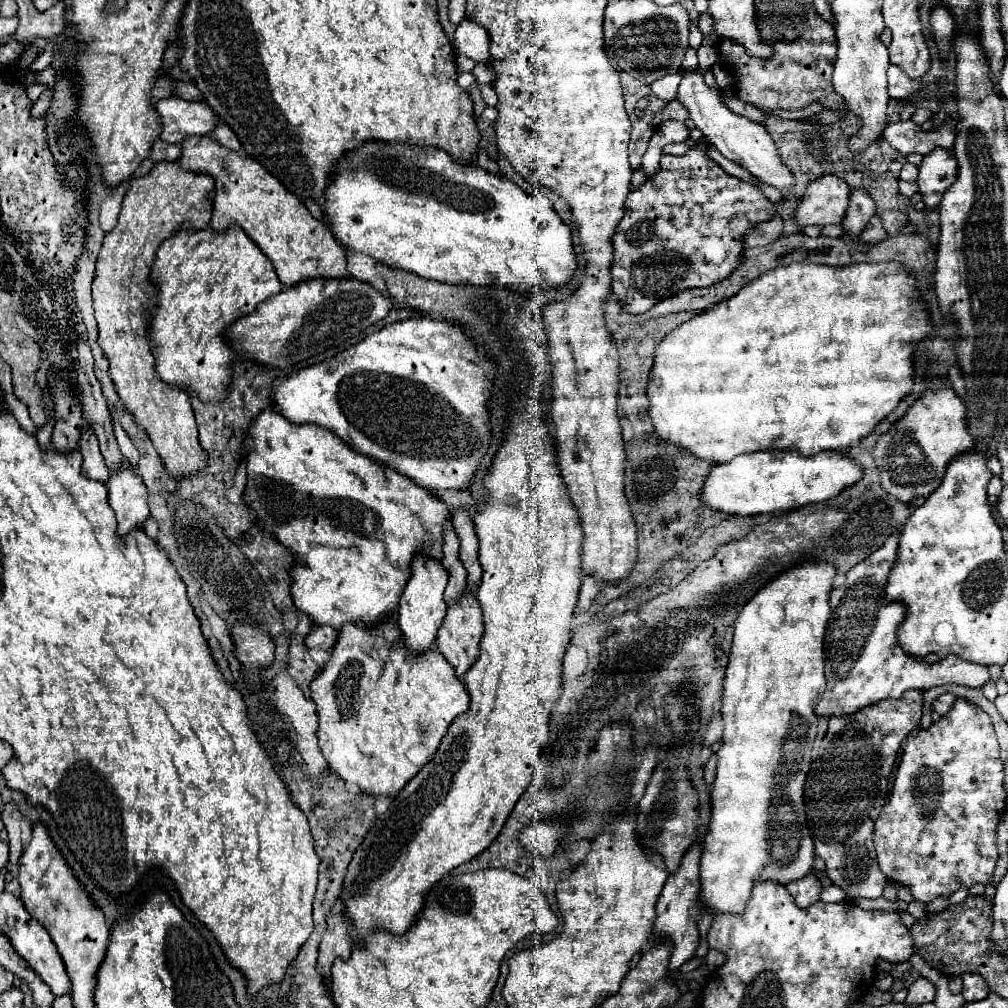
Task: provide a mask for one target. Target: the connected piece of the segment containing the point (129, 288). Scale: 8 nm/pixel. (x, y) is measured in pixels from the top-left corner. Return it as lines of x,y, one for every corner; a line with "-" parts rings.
158,163
146,177
130,179
116,227
104,237
96,277
92,283
94,317
98,323
98,345
110,361
108,373
124,409
150,437
170,477
196,475
208,465
208,455
198,441
198,429
190,397
168,387
154,373
154,357
146,341
146,309
154,303
150,267
160,243
180,227
200,231
208,227
212,211
212,177
188,173
178,163

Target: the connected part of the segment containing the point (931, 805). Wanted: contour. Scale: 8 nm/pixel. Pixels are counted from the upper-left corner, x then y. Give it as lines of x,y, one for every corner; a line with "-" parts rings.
956,697
952,709
934,721
926,731
910,735
902,745
902,759
896,771
890,801
882,807
874,825
874,845
882,873
908,885
912,897
930,903
938,895
950,895
960,887
988,883
998,861
996,825
1006,809
1004,765
994,725
976,703

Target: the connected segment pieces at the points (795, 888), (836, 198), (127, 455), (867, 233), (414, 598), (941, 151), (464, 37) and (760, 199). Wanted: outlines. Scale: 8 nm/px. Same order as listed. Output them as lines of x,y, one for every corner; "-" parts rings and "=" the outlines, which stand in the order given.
808,873
804,879
794,879
786,885
786,889
790,891
790,895
794,897
796,903
800,903
800,907
808,907
812,903
816,903
820,899
822,893
822,881
816,873
=
822,175
808,183
808,193
798,201
792,219
800,225
832,225
840,223
848,209
850,187
836,175
=
112,418
112,424
114,427
114,433
116,435
116,440
119,449
123,455
124,461
126,461
128,465
132,465
132,467
136,467
136,469
138,469
139,456
131,440
129,439
125,431
122,429
122,427
119,425
119,423
113,418
=
878,217
870,219
870,223
866,225
864,233
860,235
860,241
864,241
866,245
868,243
880,243
880,241
886,241
886,239
888,239
888,235
886,235
886,231
884,231
884,227
882,227
=
414,555
412,559
412,575
402,591
400,607
398,607
398,625
404,633
404,641
410,645
414,653
420,653
434,645
436,631
446,615
446,603
444,603
444,589
448,583
448,571
444,565
428,555
=
936,147
932,153
924,155
918,167
918,193
928,209
940,205
942,193
950,187
956,175
956,159
950,149
=
464,19
454,33
454,41
456,41
456,51
460,55
466,55
466,57
474,59
476,63
488,61
490,39
488,39
488,33
484,31
484,27
480,27
478,23
=
700,139
686,155
662,155
660,171
650,175
646,183
630,191
624,203
624,217
612,237
614,263
612,263
612,291
628,313
644,313
660,299
676,295
692,287
710,287
732,275
732,271
744,261
744,237
756,225
770,221
776,215
776,207
764,197
764,193
728,175
716,161
708,157
708,141

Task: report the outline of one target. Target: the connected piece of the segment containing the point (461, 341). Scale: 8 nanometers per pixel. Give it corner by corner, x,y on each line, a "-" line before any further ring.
426,315
382,327
360,343
322,361
322,369
306,367
291,373
272,387
272,399
288,421
314,423
334,431
354,451
408,475
420,487
468,489
490,443
486,405
492,377
492,363
484,359
458,327

